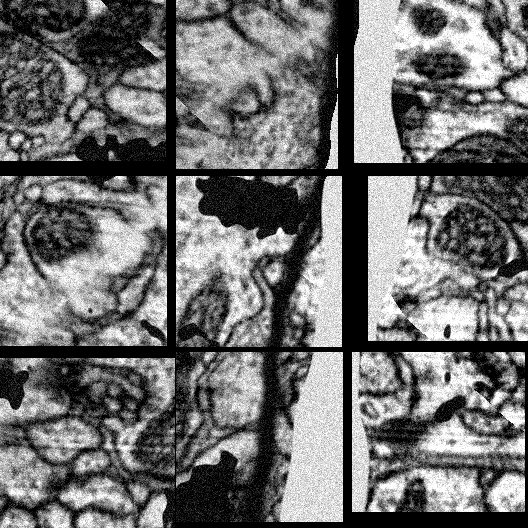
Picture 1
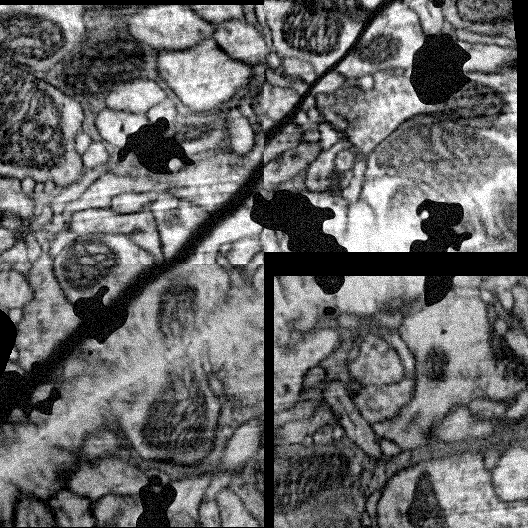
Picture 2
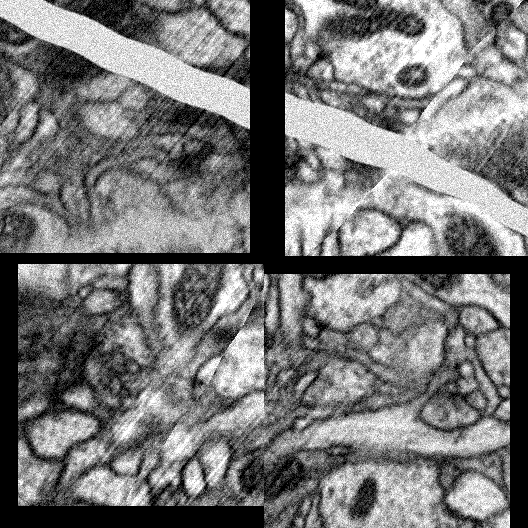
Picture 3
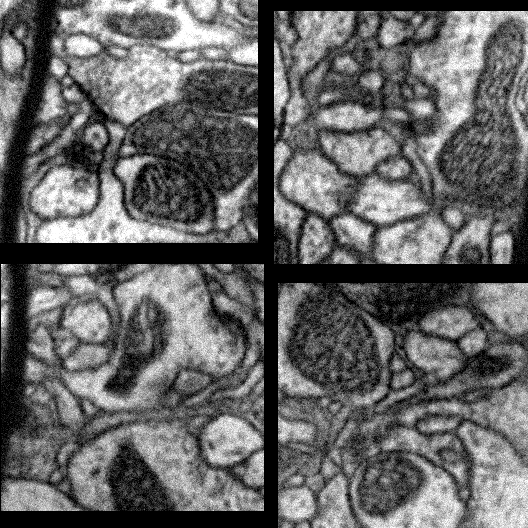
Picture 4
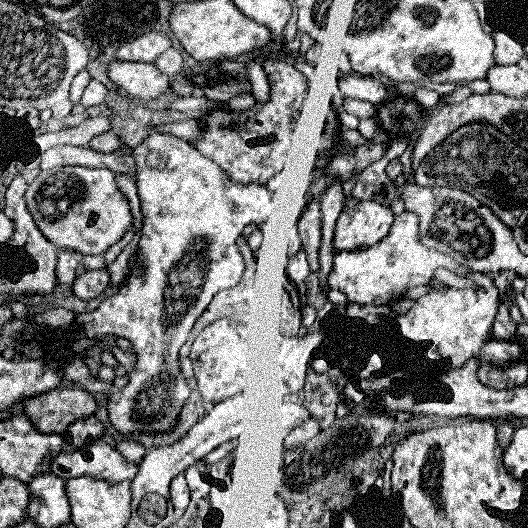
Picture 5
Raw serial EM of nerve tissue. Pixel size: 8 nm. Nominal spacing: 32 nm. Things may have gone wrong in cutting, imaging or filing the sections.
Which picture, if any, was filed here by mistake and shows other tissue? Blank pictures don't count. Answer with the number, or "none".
none

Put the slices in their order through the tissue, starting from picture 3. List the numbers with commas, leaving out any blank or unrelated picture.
3, 5, 1, 2, 4

